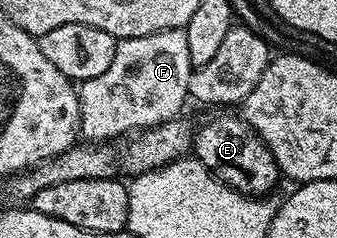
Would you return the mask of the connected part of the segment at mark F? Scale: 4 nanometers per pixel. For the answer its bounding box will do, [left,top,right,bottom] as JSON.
[77,29,193,144]

